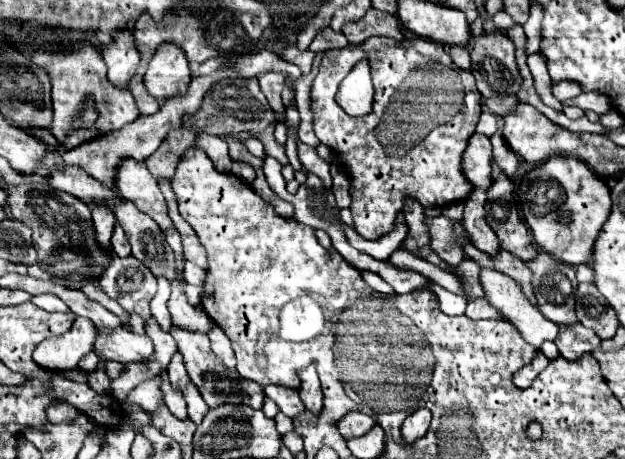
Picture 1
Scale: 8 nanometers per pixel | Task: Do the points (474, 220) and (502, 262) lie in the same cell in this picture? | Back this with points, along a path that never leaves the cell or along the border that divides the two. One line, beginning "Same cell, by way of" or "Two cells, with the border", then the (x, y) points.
Two cells, with the border (469, 243), (476, 247), (477, 252), (488, 255), (489, 259), (496, 259), (496, 256), (499, 256), (501, 249)

